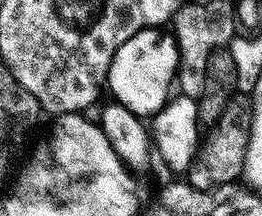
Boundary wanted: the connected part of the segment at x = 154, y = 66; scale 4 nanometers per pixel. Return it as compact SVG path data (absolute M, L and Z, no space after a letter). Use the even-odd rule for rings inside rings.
M163 28L142 30L137 32L137 36L129 36L129 40L117 48L107 73L106 85L118 105L140 116L153 116L172 97L178 68L179 49L174 33Z

